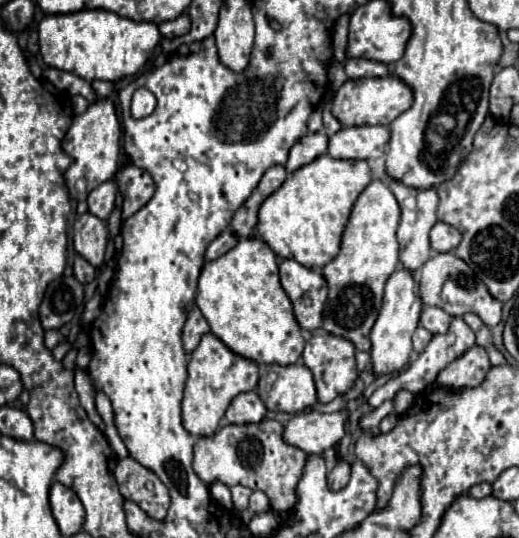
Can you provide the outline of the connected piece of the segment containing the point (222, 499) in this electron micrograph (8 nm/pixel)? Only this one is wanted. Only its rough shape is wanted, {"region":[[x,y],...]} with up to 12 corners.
{"region":[[223,482],[211,486],[211,496],[221,508],[231,510],[231,492]]}

